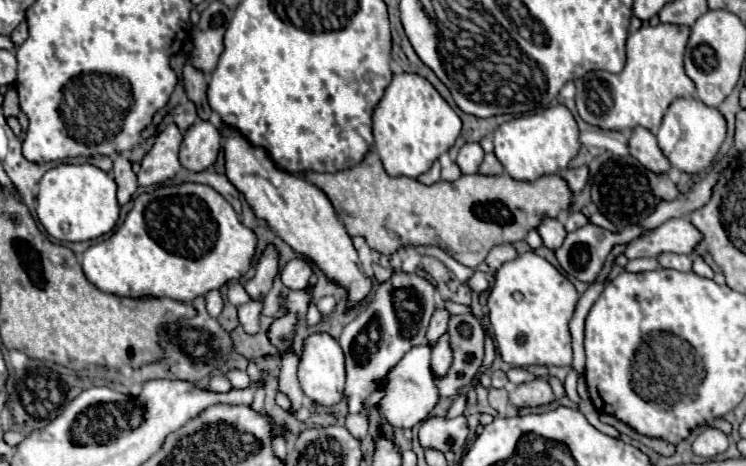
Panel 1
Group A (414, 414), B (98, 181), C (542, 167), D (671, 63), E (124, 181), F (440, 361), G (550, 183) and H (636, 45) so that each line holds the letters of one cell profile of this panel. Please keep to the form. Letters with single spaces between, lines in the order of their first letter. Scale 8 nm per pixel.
A
B
C
D H
E
F
G

